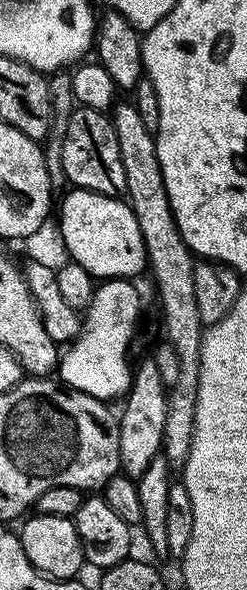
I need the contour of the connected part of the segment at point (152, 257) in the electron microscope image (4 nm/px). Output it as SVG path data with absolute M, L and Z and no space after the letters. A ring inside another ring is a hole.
M120 100L110 110L109 116L117 131L117 147L121 147L121 164L125 166L125 197L133 215L137 215L137 225L145 239L149 274L155 280L159 292L159 305L163 308L163 329L165 339L181 358L181 376L175 385L167 390L167 410L165 411L165 431L163 432L162 457L172 470L182 470L189 459L193 447L195 420L197 419L197 391L201 383L201 343L205 326L197 311L196 289L193 275L196 258L185 243L175 222L175 216L165 191L165 179L161 175L161 163L157 159L155 133L141 119L137 107L130 101Z

